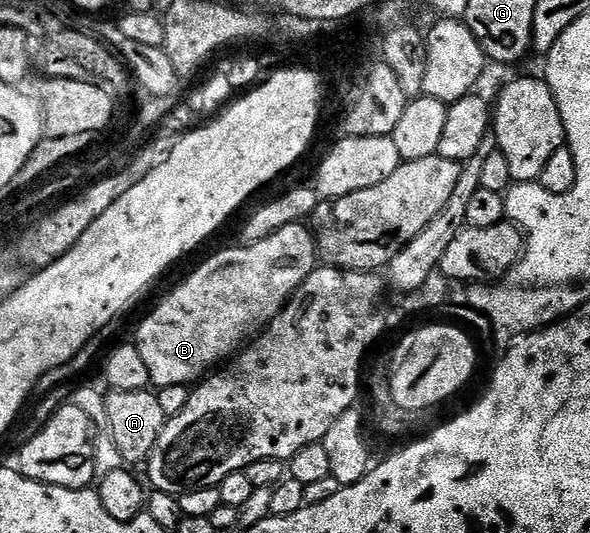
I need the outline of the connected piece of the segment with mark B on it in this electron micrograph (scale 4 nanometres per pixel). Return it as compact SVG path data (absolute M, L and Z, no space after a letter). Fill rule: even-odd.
M299 223L281 227L266 239L260 239L259 242L250 244L239 244L239 249L222 249L219 253L214 253L183 285L178 285L146 318L142 321L142 326L138 329L138 338L136 344L140 351L140 359L144 359L144 364L148 366L150 372L150 385L163 389L164 387L176 387L177 385L193 386L195 383L203 380L211 371L217 370L227 359L233 358L251 339L258 336L263 329L269 325L272 319L280 315L280 311L290 302L290 297L312 275L312 271L319 264L318 245L314 242L313 232L305 224Z

